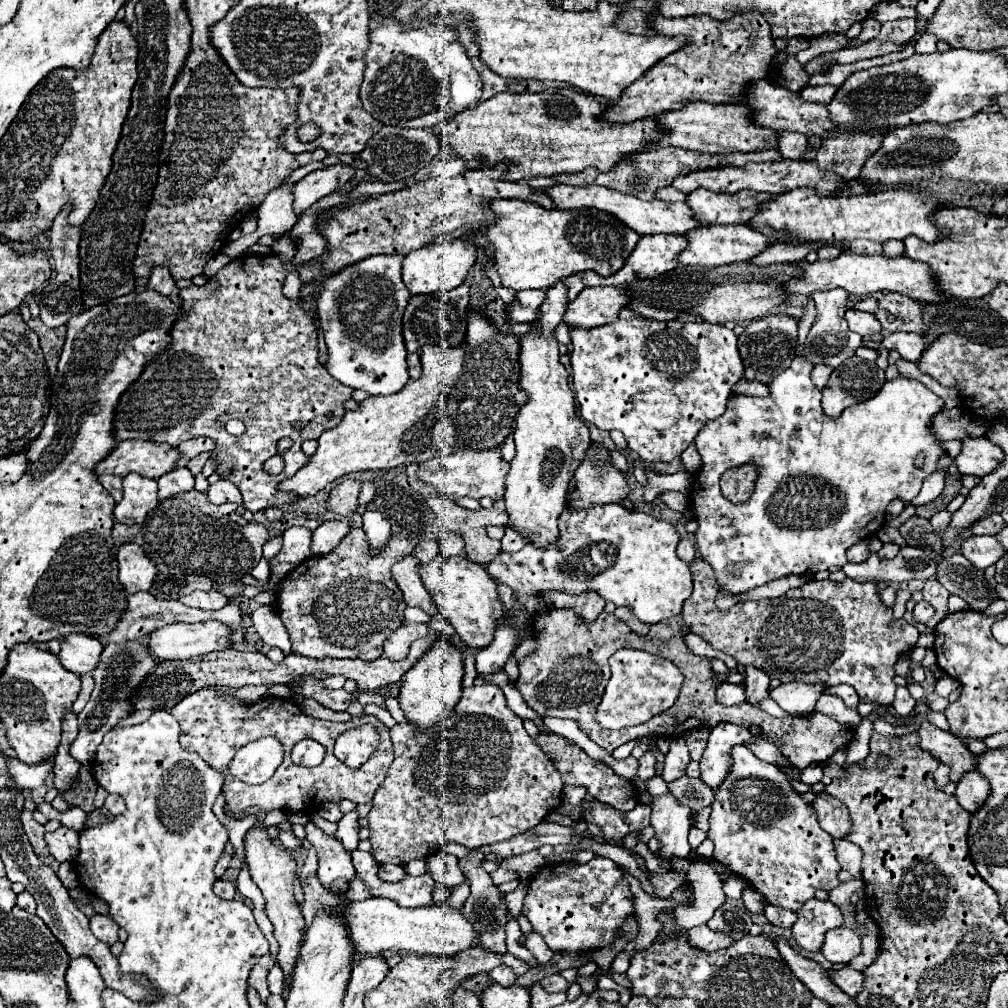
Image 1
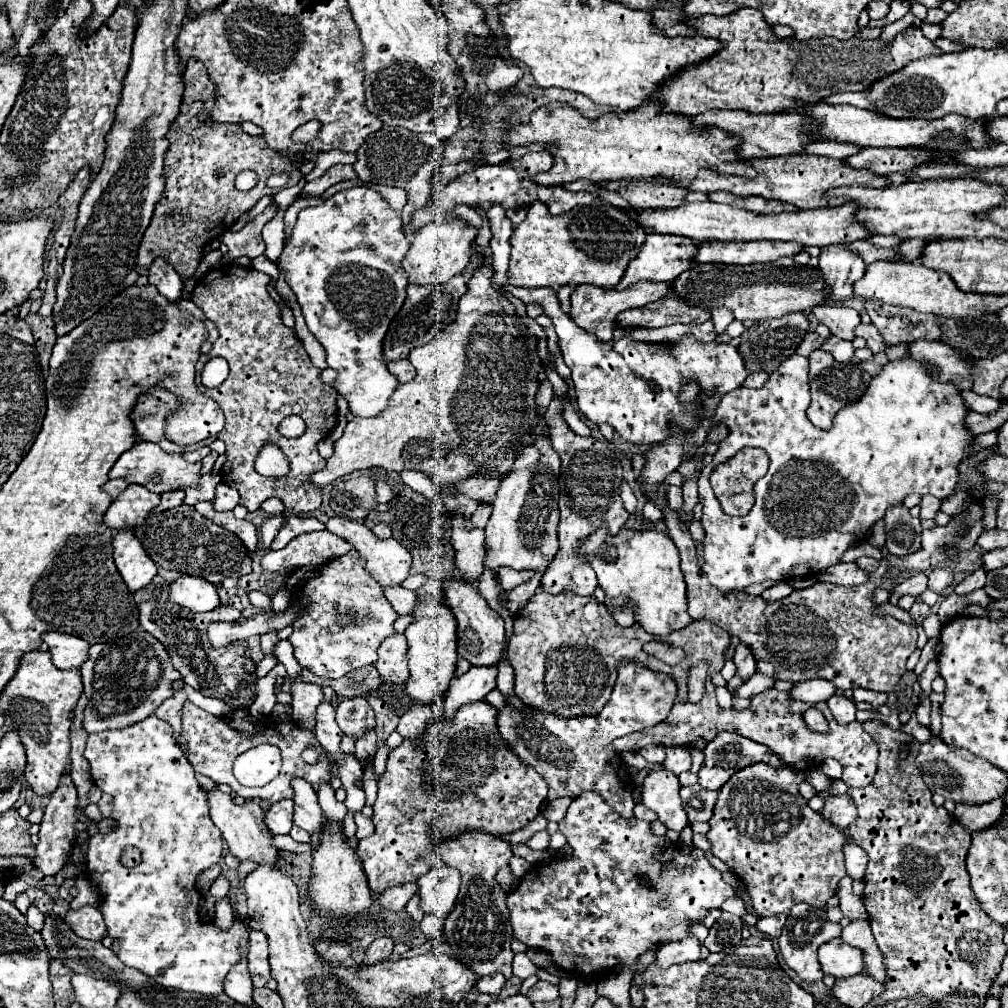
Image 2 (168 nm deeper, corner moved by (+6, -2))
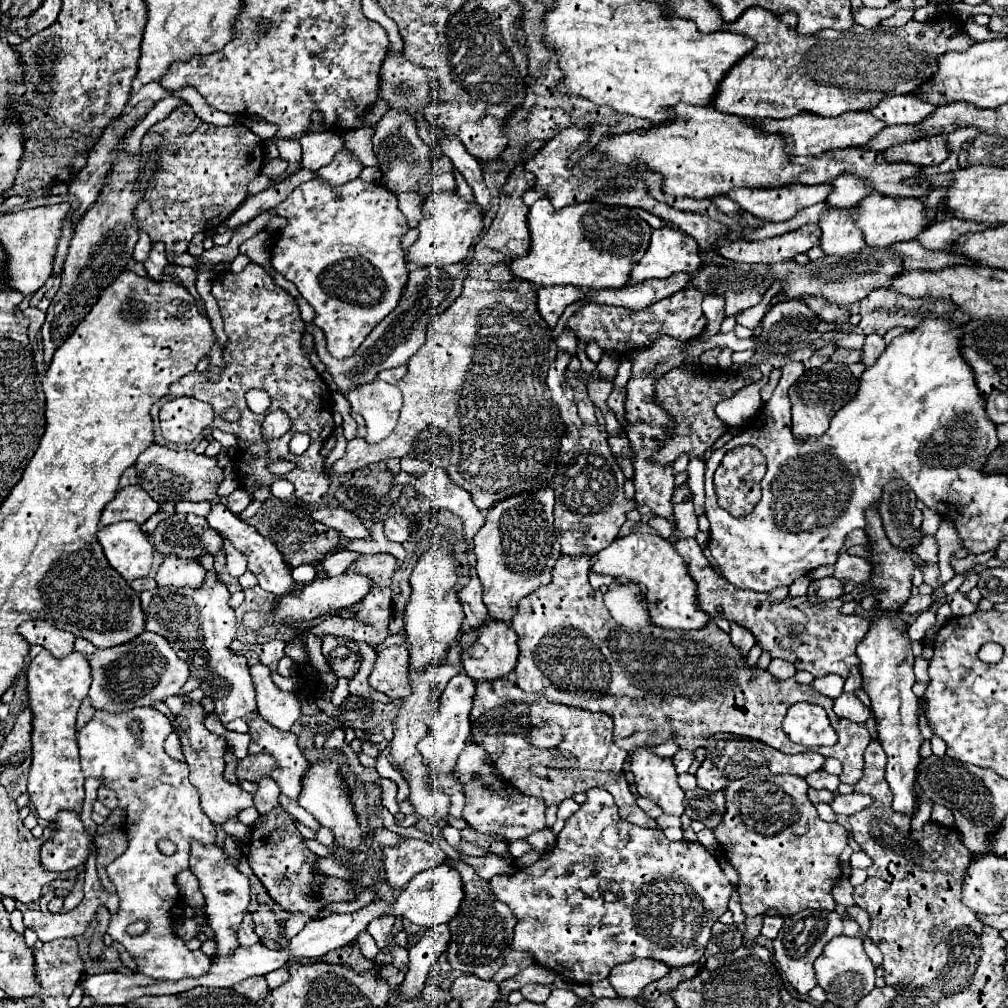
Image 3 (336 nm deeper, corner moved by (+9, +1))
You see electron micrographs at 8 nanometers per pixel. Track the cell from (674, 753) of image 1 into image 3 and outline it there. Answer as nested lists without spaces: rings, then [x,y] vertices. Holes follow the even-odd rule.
[[[679,749],[679,751],[673,755],[673,765],[677,767],[677,773],[685,773],[691,763],[693,763],[693,753],[691,753],[691,751]]]

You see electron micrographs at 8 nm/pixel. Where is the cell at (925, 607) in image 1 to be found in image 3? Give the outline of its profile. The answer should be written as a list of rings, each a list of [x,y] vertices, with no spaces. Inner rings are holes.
[[[913,595],[905,605],[903,605],[903,613],[907,615],[919,615],[923,611],[927,611],[931,607],[933,599],[931,595]]]

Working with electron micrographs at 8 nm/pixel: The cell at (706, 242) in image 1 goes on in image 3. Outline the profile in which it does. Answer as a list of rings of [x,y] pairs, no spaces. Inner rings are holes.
[[[801,227],[799,231],[791,231],[789,235],[779,235],[775,239],[763,241],[731,241],[727,245],[717,247],[717,255],[727,261],[737,263],[777,263],[783,259],[793,259],[797,253],[807,253],[811,247],[819,243],[821,229],[819,227]]]

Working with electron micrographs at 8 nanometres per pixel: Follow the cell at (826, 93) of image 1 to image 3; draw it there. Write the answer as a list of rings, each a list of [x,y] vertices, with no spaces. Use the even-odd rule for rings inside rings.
[[[893,95],[887,99],[881,99],[869,115],[875,115],[875,119],[883,121],[885,125],[911,125],[923,121],[927,115],[931,115],[935,107],[931,103],[923,103],[921,99],[913,95]]]

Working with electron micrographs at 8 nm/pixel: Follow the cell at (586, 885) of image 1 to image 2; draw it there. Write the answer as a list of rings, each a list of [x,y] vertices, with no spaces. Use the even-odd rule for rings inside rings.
[[[584,792],[574,798],[558,826],[572,848],[572,856],[532,866],[508,894],[506,904],[510,908],[514,938],[532,950],[548,950],[554,964],[570,974],[596,978],[620,966],[634,964],[648,950],[690,936],[690,924],[702,922],[708,910],[720,908],[726,898],[734,896],[734,890],[722,880],[700,848],[694,844],[680,846],[652,834],[646,820],[622,818],[596,792]],[[568,956],[586,956],[590,960],[568,960]]]

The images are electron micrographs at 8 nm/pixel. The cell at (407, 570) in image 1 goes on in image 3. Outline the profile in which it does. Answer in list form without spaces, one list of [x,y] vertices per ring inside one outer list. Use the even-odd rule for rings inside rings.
[[[331,507],[313,509],[313,511],[309,511],[309,515],[315,521],[319,521],[319,523],[323,523],[323,525],[339,531],[347,539],[361,539],[361,537],[371,535],[369,529],[365,529],[365,525],[359,521],[359,517],[355,517],[349,511],[343,511],[341,507],[337,507],[337,509],[331,509]]]

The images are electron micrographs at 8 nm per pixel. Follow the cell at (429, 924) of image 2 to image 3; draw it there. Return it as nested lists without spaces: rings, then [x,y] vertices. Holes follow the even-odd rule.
[[[435,925],[425,931],[421,941],[409,949],[409,971],[405,973],[403,993],[419,995],[425,987],[425,979],[432,965],[438,960],[443,951],[447,951],[449,929],[447,925]]]

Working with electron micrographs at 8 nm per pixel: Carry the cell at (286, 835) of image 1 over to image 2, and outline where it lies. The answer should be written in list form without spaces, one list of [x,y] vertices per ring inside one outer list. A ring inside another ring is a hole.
[[[288,798],[274,802],[264,816],[268,830],[272,834],[288,834],[292,828],[292,812],[294,812],[294,806]]]

